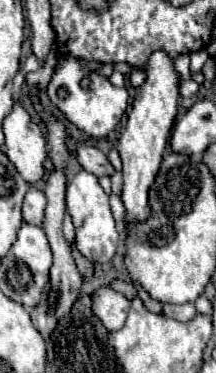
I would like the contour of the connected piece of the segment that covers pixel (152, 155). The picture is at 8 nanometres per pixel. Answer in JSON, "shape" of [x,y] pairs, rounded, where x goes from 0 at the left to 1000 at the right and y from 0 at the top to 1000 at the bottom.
{"shape":[[[727,131],[690,147],[681,174],[671,174],[681,212],[653,228],[644,249],[625,255],[606,303],[588,308],[588,335],[560,351],[551,367],[551,410],[569,432],[569,544],[588,560],[579,576],[579,603],[616,603],[616,592],[671,592],[690,582],[690,550],[681,550],[681,523],[690,501],[718,485],[718,469],[736,458],[755,405],[773,394],[773,367],[801,340],[810,308],[819,308],[819,271],[829,271],[829,233],[838,233],[838,206],[810,190],[801,158],[755,137]]]}

